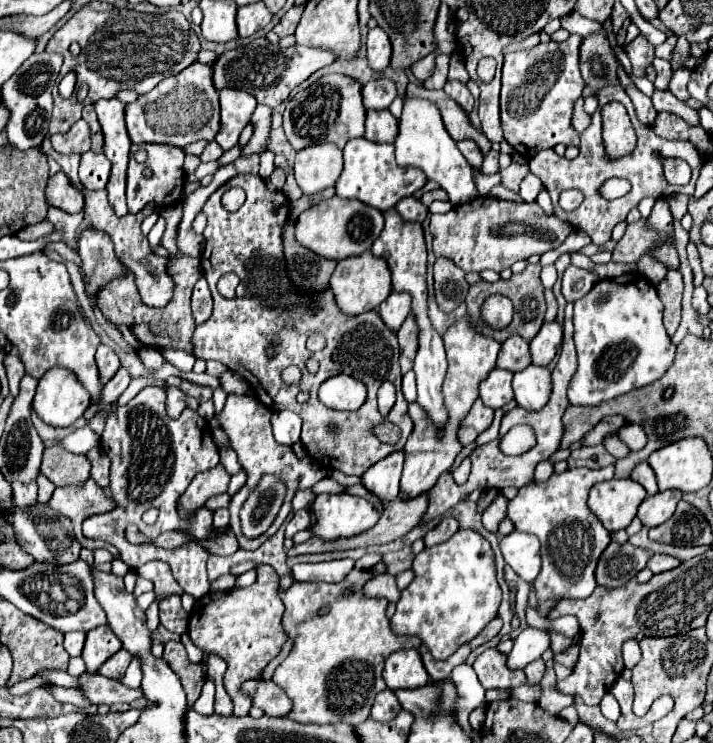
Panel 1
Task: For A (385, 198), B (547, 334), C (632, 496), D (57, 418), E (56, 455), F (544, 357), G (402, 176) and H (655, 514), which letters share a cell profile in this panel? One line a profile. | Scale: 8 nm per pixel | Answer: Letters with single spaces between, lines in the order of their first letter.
A G
B F
C
D
E
H

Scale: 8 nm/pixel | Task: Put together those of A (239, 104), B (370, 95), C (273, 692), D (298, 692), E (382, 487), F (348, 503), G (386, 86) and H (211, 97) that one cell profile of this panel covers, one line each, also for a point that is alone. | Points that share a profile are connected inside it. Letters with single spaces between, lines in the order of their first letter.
A
B G
C
D
E
F
H

